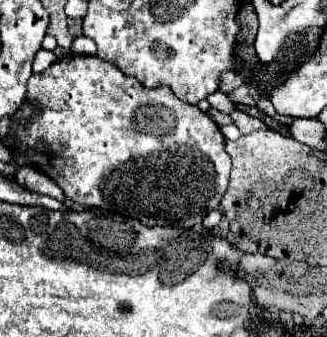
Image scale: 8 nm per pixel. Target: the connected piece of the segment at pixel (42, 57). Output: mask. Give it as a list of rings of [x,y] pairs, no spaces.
[[[41,48],[34,57],[32,70],[33,73],[40,73],[46,70],[57,60],[53,52]]]

